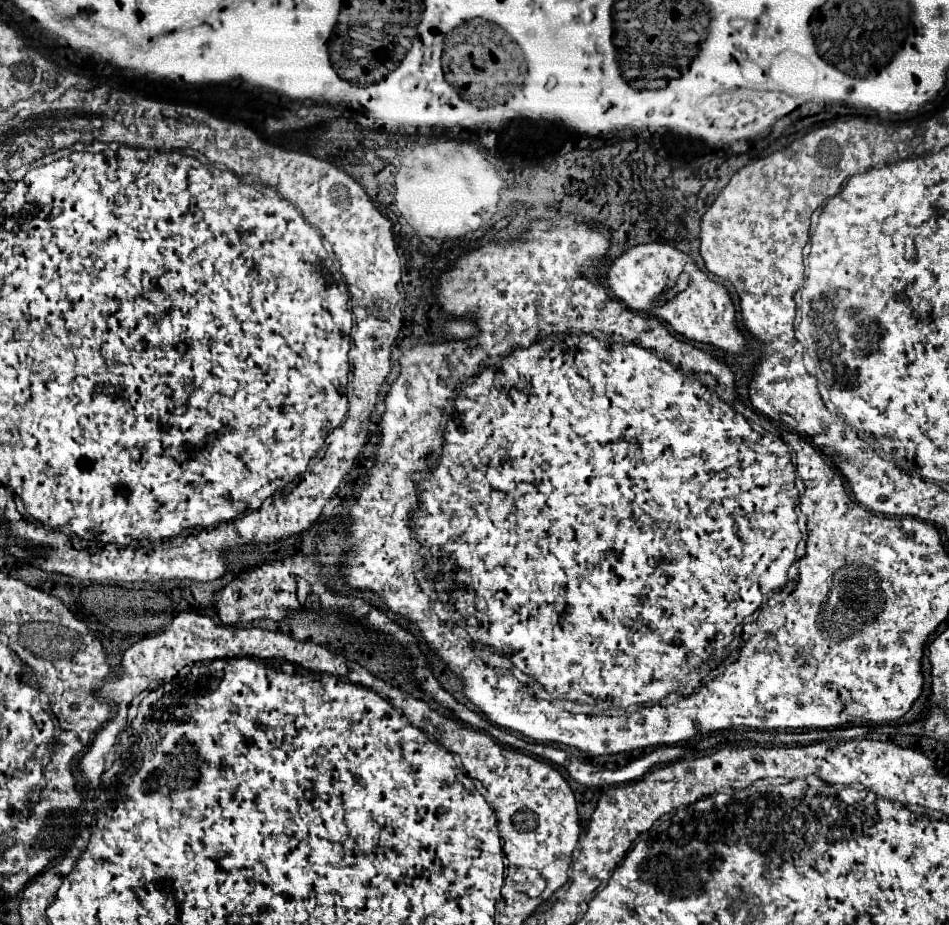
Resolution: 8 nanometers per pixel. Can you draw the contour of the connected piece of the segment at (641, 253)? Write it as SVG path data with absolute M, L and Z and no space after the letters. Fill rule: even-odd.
M644 243L638 247L630 247L628 251L624 251L624 255L614 259L606 273L606 281L610 291L632 311L642 311L646 315L660 317L676 333L688 339L712 343L730 353L740 353L744 349L744 337L736 329L734 305L730 301L728 291L722 285L710 281L686 253L670 245ZM678 273L690 273L690 283L686 291L668 297L666 291L674 285Z

